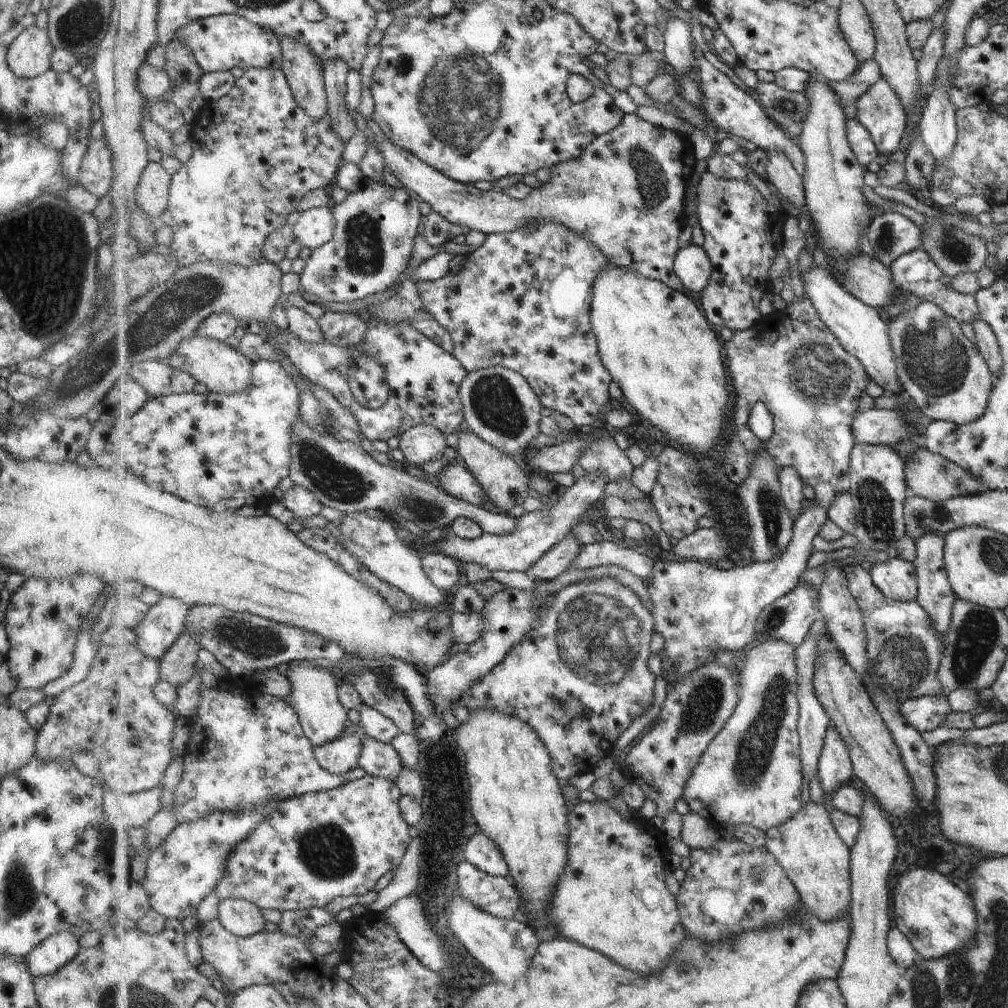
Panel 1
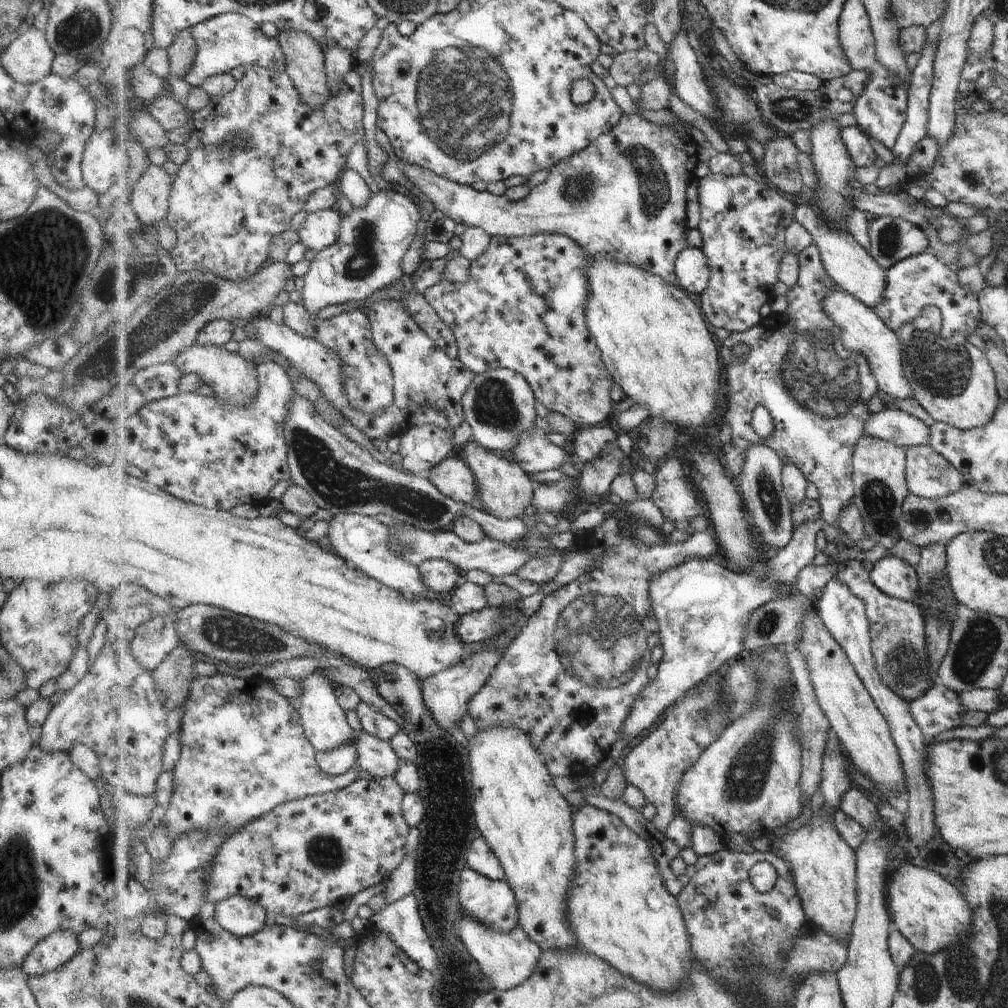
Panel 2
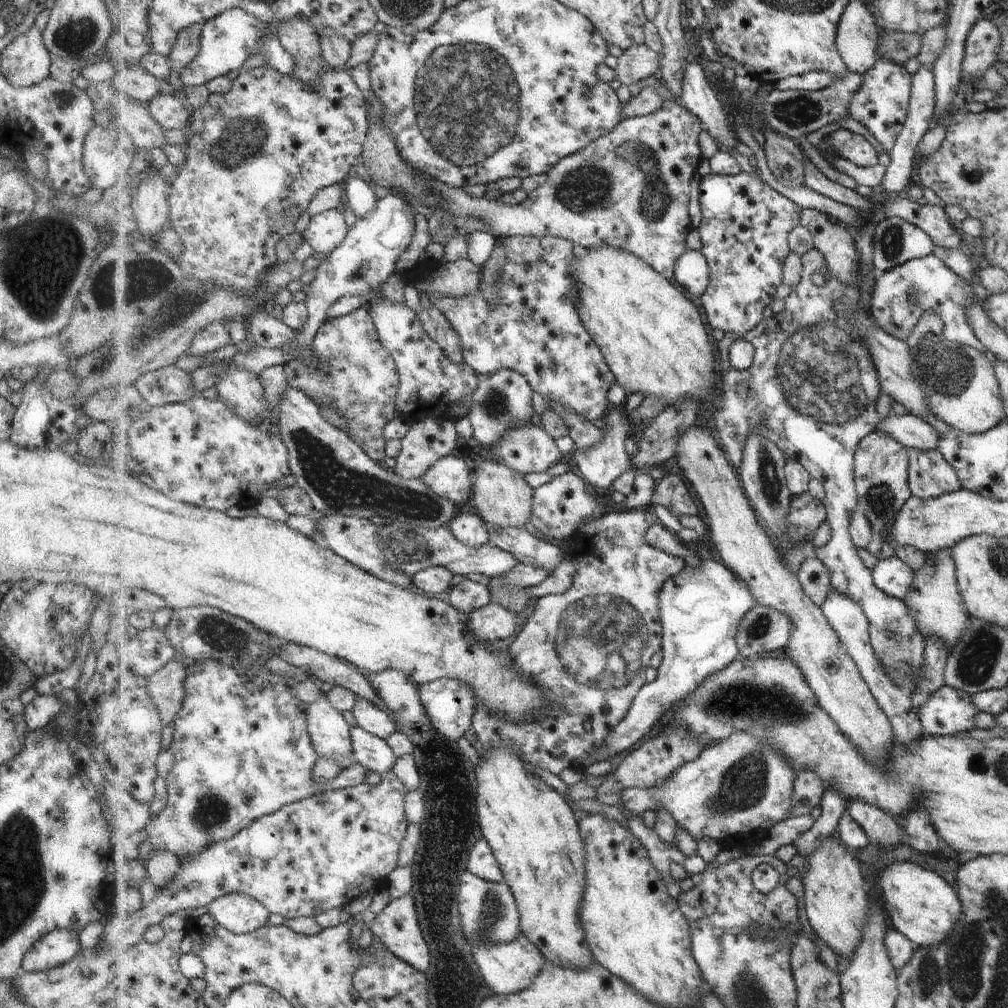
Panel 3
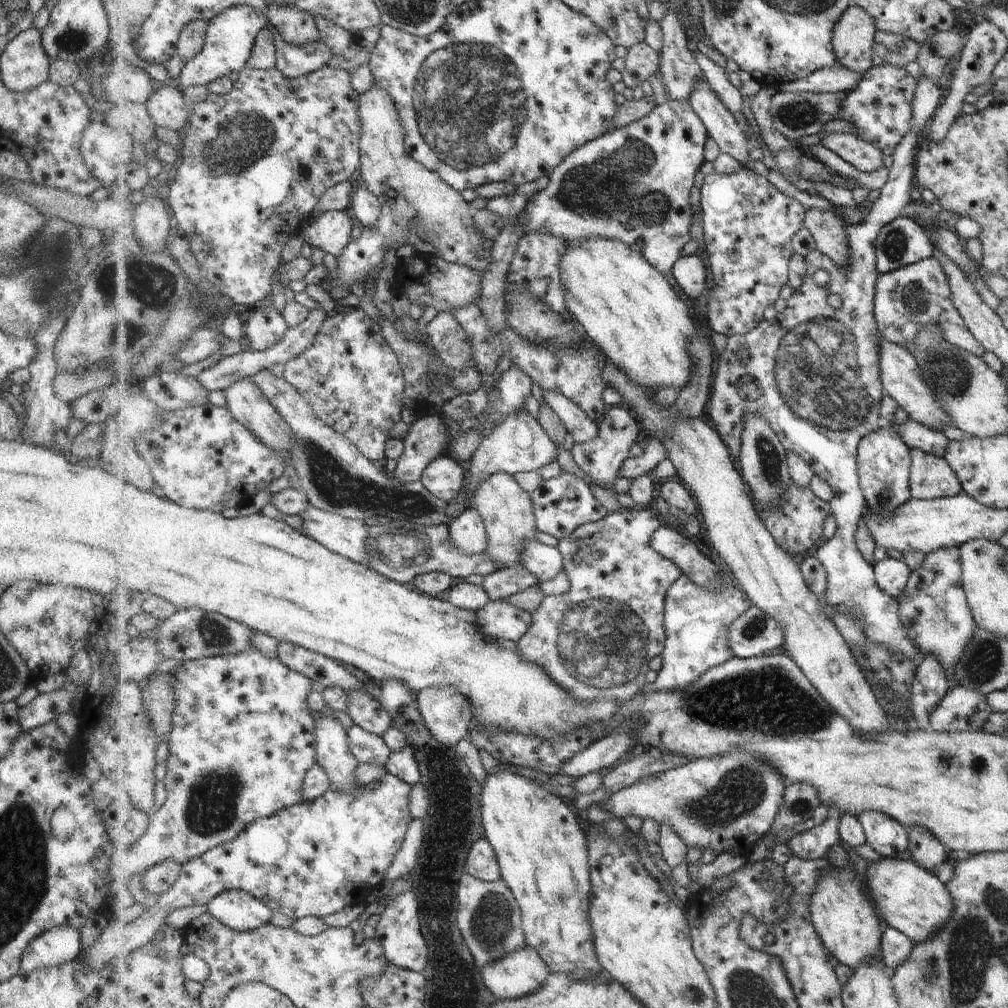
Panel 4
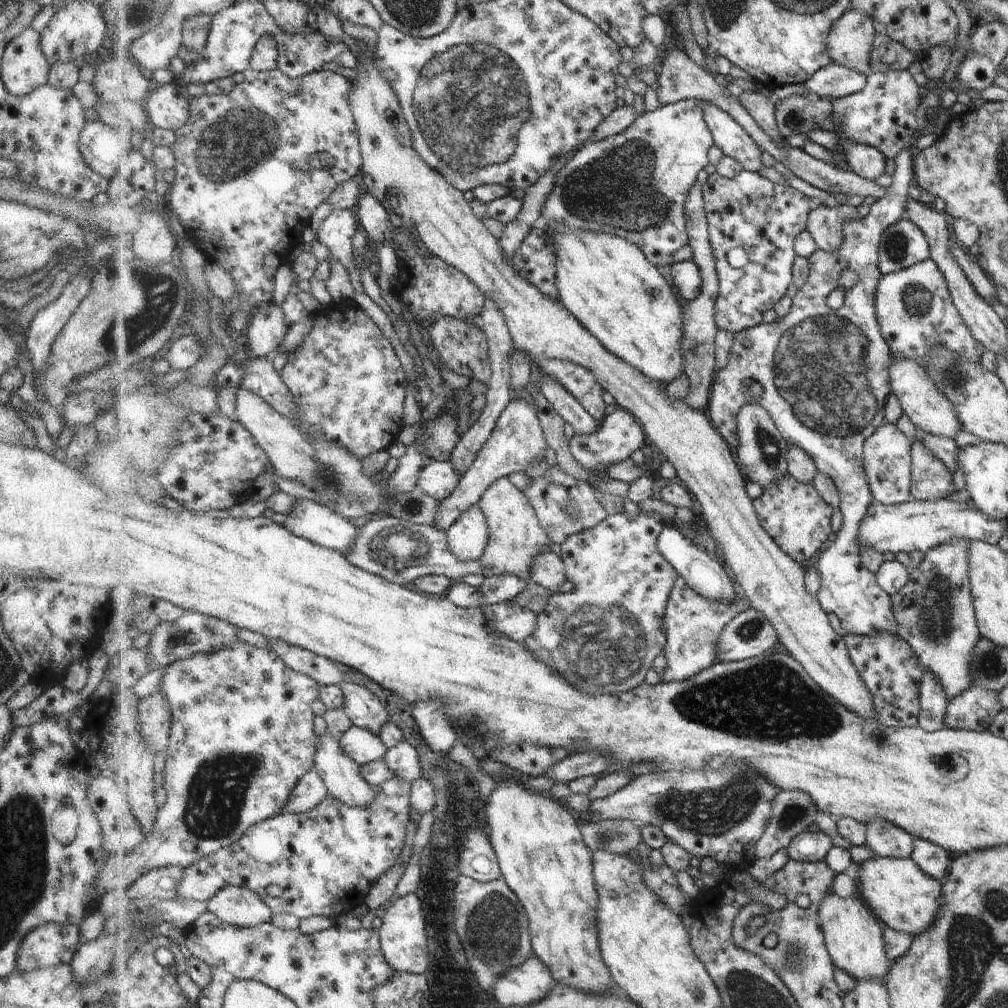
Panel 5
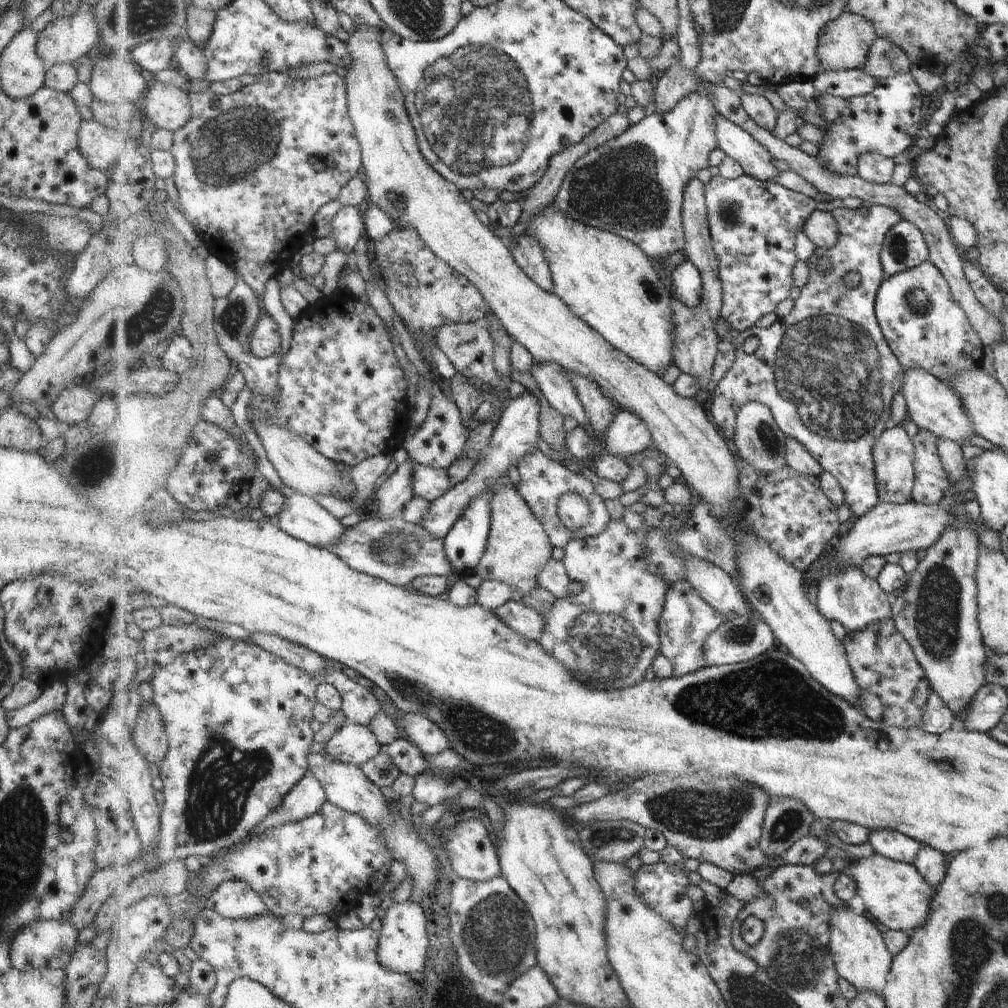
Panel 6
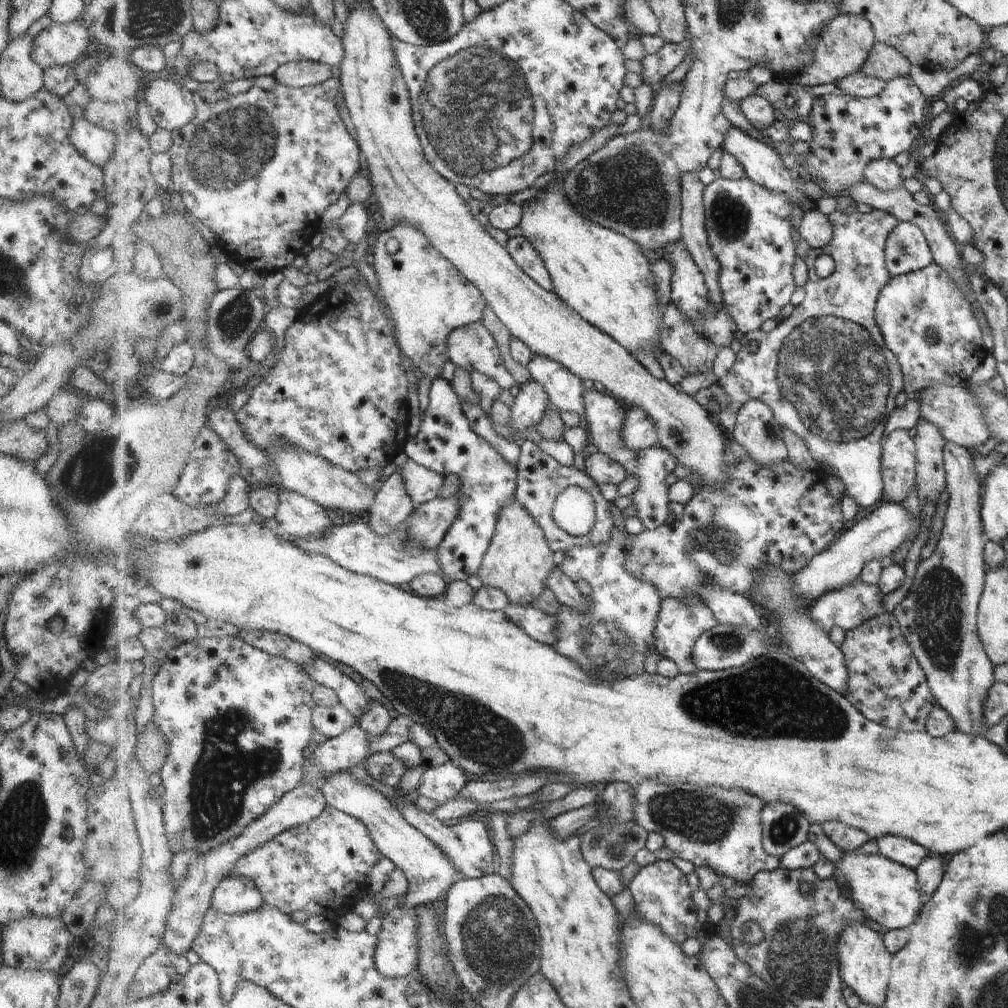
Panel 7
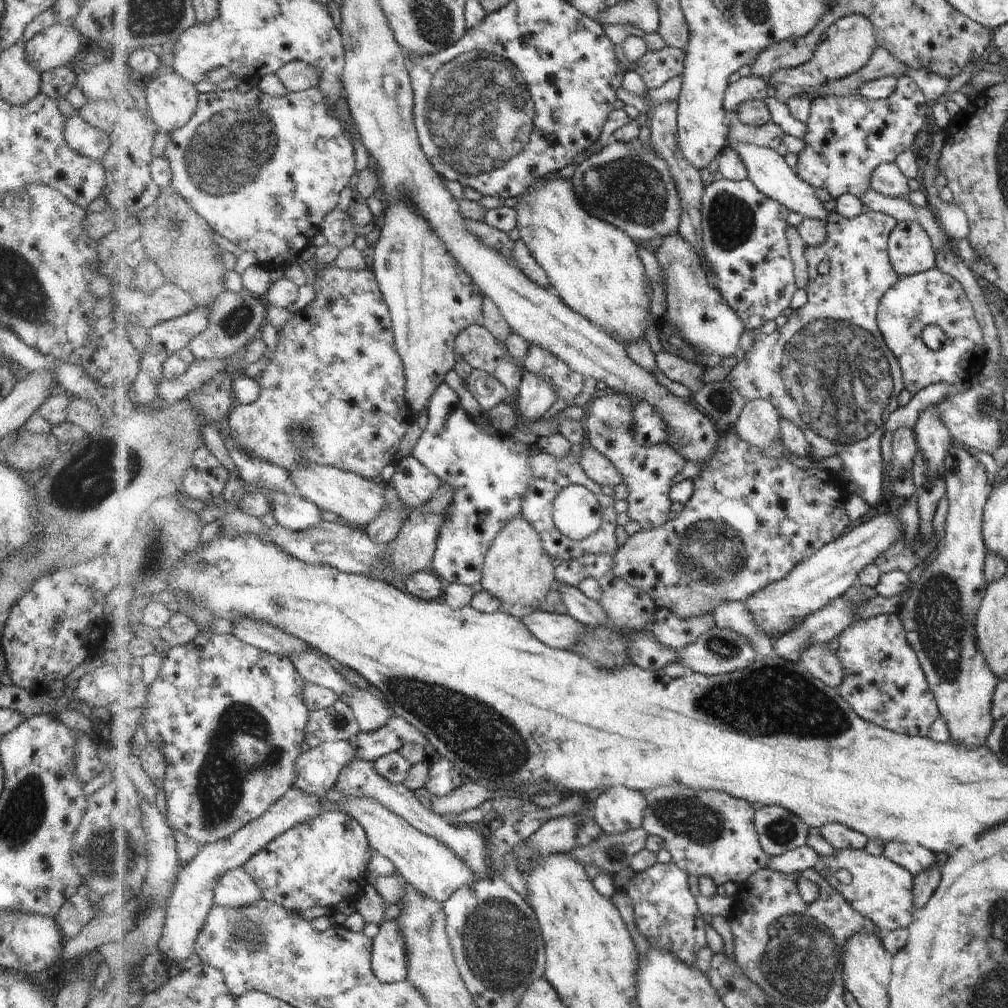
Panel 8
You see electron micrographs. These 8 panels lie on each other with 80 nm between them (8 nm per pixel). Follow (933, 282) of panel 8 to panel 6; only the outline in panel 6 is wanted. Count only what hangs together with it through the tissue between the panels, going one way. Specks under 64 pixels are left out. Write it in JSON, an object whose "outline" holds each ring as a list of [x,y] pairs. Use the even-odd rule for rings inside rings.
{"outline":[[[929,262],[918,264],[917,267],[907,269],[905,272],[899,273],[892,277],[886,277],[885,282],[882,284],[881,290],[878,292],[878,302],[876,304],[876,316],[878,317],[879,324],[882,325],[882,331],[890,344],[892,351],[898,356],[899,362],[903,365],[904,370],[911,368],[920,369],[931,376],[934,376],[940,381],[949,381],[952,375],[957,375],[961,370],[969,370],[971,368],[981,368],[981,360],[983,358],[983,345],[980,342],[980,338],[977,333],[972,329],[969,324],[965,313],[962,308],[953,300],[949,287],[945,282],[941,273],[937,270],[937,267]]]}

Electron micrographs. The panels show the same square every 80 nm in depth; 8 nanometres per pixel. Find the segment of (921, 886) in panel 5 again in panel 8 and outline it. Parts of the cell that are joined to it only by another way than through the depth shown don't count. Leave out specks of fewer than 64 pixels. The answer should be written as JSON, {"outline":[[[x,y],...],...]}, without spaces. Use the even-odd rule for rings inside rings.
{"outline":[[[847,848],[834,850],[831,856],[823,857],[821,875],[835,886],[837,892],[845,896],[845,900],[861,912],[864,918],[869,918],[877,927],[888,931],[907,928],[914,920],[914,877],[907,868],[896,864],[883,854],[871,856],[867,850]],[[845,869],[852,875],[850,884],[841,884],[834,876],[834,870]]]}

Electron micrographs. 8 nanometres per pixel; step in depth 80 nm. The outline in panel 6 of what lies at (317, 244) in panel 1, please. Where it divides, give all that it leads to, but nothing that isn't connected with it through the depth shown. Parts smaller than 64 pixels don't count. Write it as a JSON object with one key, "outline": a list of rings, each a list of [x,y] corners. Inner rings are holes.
{"outline":[[[343,206],[331,220],[329,236],[334,238],[338,250],[351,254],[362,238],[367,238],[364,214],[355,207]]]}

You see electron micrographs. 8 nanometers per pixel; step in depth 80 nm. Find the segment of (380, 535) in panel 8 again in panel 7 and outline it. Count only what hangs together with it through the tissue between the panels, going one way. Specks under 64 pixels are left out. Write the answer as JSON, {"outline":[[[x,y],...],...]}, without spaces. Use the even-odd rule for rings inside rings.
{"outline":[[[396,471],[384,480],[381,488],[378,490],[375,504],[372,506],[367,520],[369,520],[371,528],[374,528],[376,533],[384,537],[391,534],[401,523],[405,523],[416,507],[407,492],[400,473]]]}

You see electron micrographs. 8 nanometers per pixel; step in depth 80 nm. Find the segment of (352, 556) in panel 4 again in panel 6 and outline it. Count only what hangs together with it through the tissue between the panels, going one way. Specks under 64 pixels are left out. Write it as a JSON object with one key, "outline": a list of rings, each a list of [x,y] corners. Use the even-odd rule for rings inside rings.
{"outline":[[[294,492],[287,497],[277,516],[280,529],[300,541],[318,547],[328,548],[348,529],[317,500],[303,493]]]}

